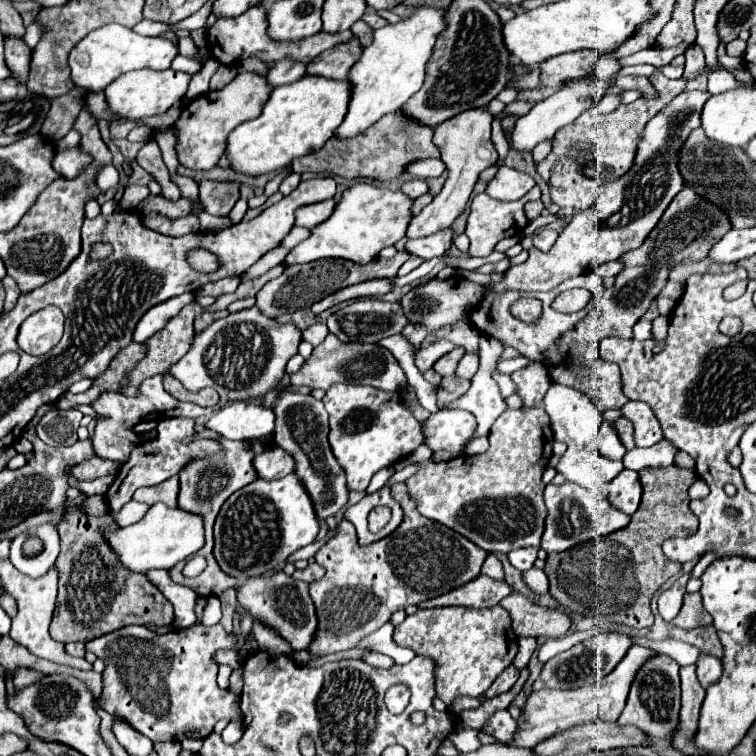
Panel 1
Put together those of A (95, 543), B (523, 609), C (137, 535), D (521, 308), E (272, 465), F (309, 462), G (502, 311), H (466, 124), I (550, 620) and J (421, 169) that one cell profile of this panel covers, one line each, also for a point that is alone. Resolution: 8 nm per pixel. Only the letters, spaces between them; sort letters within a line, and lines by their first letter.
A
B I
C
D
E
F
G
H
J

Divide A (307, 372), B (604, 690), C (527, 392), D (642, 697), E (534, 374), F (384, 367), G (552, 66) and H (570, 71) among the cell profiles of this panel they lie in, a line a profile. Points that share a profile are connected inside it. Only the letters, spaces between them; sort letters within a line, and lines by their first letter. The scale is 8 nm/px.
A F
B
C E
D
G H

